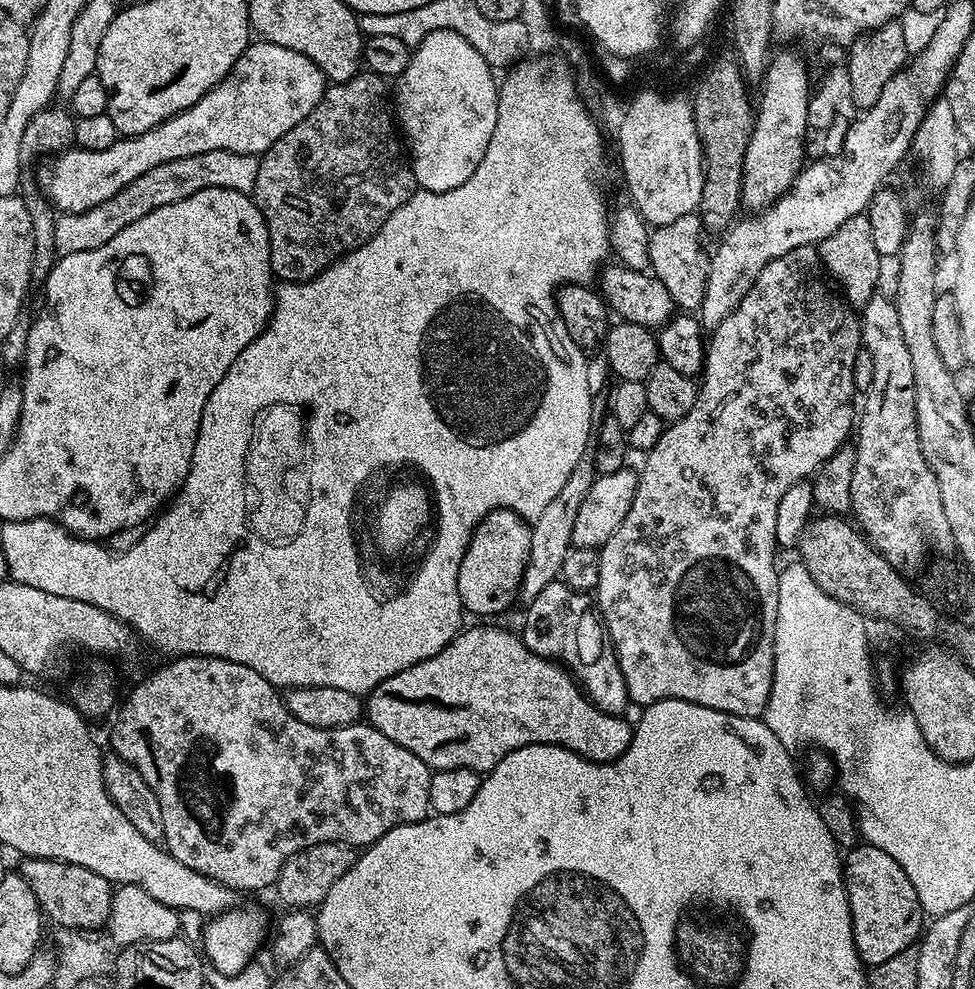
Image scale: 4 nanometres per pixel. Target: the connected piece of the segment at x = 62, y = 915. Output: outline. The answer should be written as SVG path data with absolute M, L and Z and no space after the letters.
M24 858L19 861L18 871L26 878L30 890L38 898L41 913L54 925L61 929L90 930L103 929L108 922L112 909L112 893L114 885L106 878L94 874L94 870L86 870L82 866L74 866L57 860L33 860Z

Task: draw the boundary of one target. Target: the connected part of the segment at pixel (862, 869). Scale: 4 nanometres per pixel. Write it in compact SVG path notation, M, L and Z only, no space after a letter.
M866 843L853 847L843 866L854 946L860 961L866 966L875 966L890 962L890 958L902 954L902 950L913 947L921 939L926 913L918 902L918 890L914 890L914 886L910 886L910 878L906 878L906 870L902 870L886 850L878 850L878 846Z

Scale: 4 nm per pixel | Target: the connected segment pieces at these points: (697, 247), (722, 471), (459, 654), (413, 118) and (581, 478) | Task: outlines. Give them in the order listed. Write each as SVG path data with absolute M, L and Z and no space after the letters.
M696 212L688 213L682 218L675 219L669 225L657 227L648 237L648 263L651 275L657 276L670 290L670 298L677 309L692 314L699 309L706 292L708 281L709 253L704 253L704 239L706 233Z
M811 244L798 246L790 250L790 254L782 254L782 258L769 262L733 312L718 327L711 329L704 353L703 376L696 389L696 401L682 419L665 427L658 442L654 442L654 446L643 457L644 469L638 472L640 481L634 502L630 502L630 514L626 514L626 522L622 522L622 526L618 526L604 547L599 549L600 565L594 604L616 648L618 666L622 670L622 678L626 678L629 701L647 706L659 700L685 700L735 716L763 717L764 707L768 705L768 692L772 688L774 630L778 618L780 574L776 564L778 545L775 538L778 502L790 486L819 472L838 449L845 447L847 440L844 439L847 436L849 439L854 428L852 392L855 393L857 387L852 367L854 358L858 358L861 350L857 309L826 279L820 253Z
M465 627L458 633L450 643L438 654L386 678L386 682L379 684L374 691L367 693L366 696L366 720L372 727L377 728L390 742L398 742L410 754L422 758L422 762L429 770L458 770L459 768L469 768L481 774L492 771L502 758L506 758L514 750L518 750L527 744L557 744L566 750L576 752L582 758L593 760L596 764L608 764L611 760L618 759L623 752L628 749L632 741L634 728L627 724L623 716L611 716L598 706L594 706L588 701L579 684L570 675L563 664L557 664L554 660L547 660L545 656L534 654L525 646L523 639L512 632L507 632L504 628L468 628Z
M434 30L419 45L412 48L410 66L406 66L406 70L402 70L402 74L395 81L396 88L394 84L394 116L402 129L402 136L406 144L406 139L408 139L409 145L407 144L407 147L410 149L412 173L417 185L423 191L445 192L446 190L454 190L458 186L462 186L462 182L466 182L470 178L470 174L474 174L474 170L478 170L478 162L482 162L482 158L486 154L486 146L490 146L490 134L494 134L494 122L498 122L498 106L500 105L498 80L495 80L492 75L494 75L494 69L487 64L482 54L466 38L462 38L462 35L455 33L454 30Z
M585 454L570 470L570 478L566 478L566 486L554 497L554 502L542 510L542 514L537 520L531 521L530 527L530 558L526 562L526 570L520 583L519 599L524 602L531 602L546 590L546 586L557 583L562 562L566 562L566 554L574 547L572 535L574 534L574 521L578 518L578 509L582 507L582 501L586 499L586 494L590 486L595 482L598 473L596 463L593 462L591 455Z

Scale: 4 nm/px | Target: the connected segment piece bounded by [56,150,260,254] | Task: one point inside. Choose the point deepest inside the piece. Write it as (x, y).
(172, 181)

